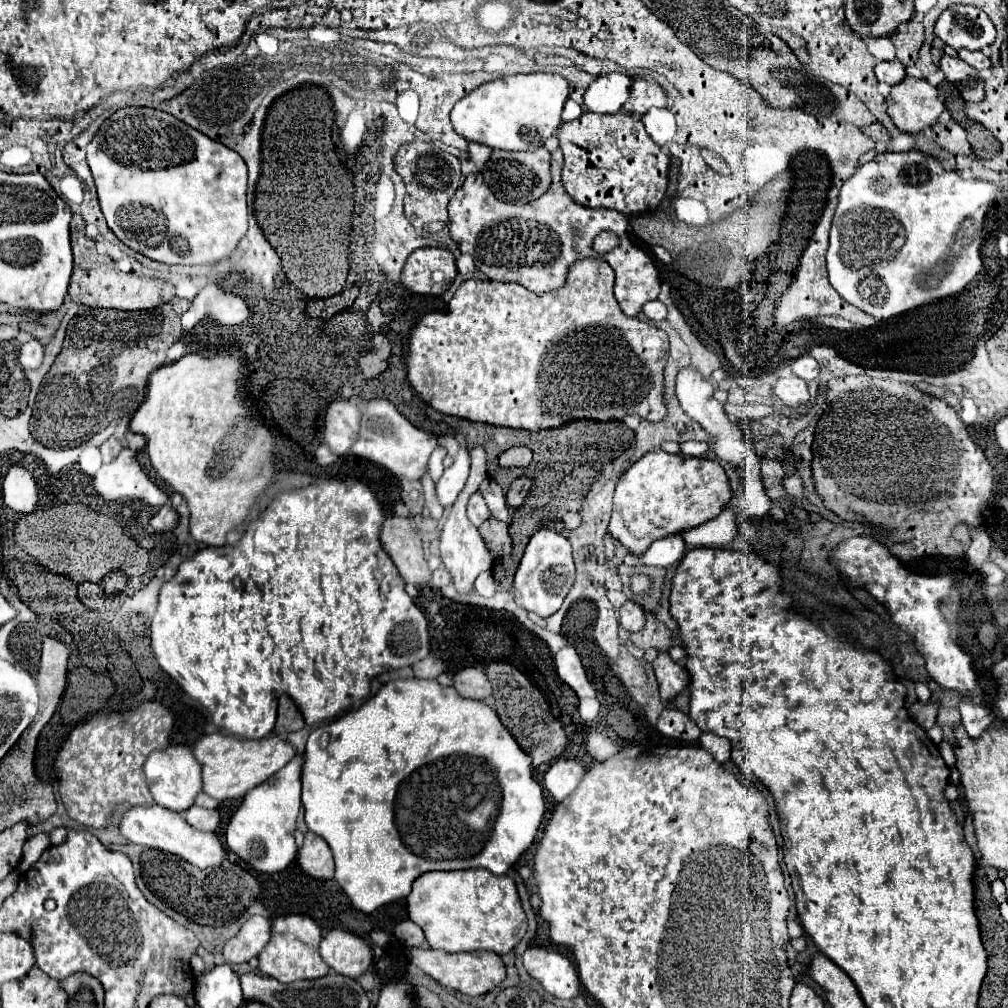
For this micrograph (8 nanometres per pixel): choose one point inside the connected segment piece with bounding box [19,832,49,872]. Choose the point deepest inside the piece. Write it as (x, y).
(36, 844)

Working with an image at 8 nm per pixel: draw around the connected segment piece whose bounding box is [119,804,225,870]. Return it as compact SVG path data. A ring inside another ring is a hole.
M147 806L147 808L131 808L123 820L121 820L121 834L129 838L133 844L147 846L147 848L157 848L163 852L171 852L187 860L189 864L205 870L205 868L219 868L221 862L225 860L225 850L217 834L213 832L199 832L193 826L189 826L179 812L167 810L163 806Z

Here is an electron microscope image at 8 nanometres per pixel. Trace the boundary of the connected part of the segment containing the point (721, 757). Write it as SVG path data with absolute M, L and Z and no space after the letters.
M703 734L699 738L699 744L711 752L721 764L725 764L729 758L731 758L731 744L727 738L721 738L721 736L715 736L715 734Z

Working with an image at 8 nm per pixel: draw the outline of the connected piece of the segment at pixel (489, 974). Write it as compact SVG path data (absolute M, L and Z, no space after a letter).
M411 948L409 950L409 962L419 966L427 976L437 980L439 984L447 988L455 988L469 996L483 996L491 990L495 990L505 980L505 964L501 956L487 950L475 950L475 952L441 952L441 950L423 950L423 948Z

